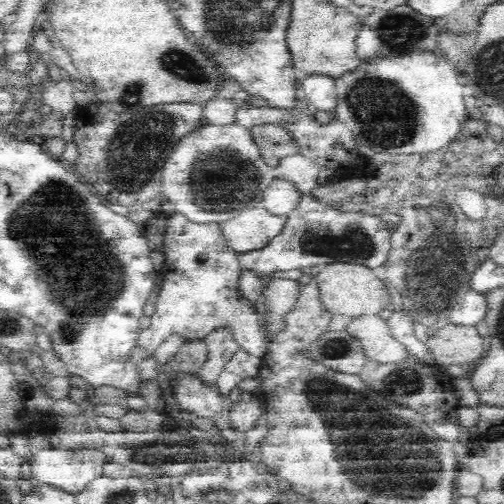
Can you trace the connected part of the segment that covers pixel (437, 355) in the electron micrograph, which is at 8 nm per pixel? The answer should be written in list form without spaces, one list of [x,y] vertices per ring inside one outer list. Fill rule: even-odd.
[[[450,322],[434,330],[426,344],[431,359],[441,368],[457,365],[468,370],[466,364],[472,362],[472,366],[475,365],[485,356],[487,349],[487,339],[475,327]]]

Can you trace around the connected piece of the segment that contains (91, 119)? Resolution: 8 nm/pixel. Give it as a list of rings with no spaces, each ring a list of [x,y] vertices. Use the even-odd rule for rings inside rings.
[[[92,100],[78,109],[74,141],[80,156],[69,168],[78,179],[94,186],[102,198],[126,206],[127,217],[136,225],[143,226],[160,214],[160,206],[166,200],[161,189],[166,157],[178,140],[205,123],[203,110],[204,106],[199,104],[182,102],[144,107],[132,114]]]

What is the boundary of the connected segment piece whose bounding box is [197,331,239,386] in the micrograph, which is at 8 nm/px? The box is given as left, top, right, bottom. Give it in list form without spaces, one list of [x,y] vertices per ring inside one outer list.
[[[228,331],[212,332],[205,336],[204,340],[209,344],[209,353],[207,362],[203,368],[198,371],[197,377],[208,386],[214,386],[224,372],[226,364],[234,358],[238,352],[239,345],[232,339]]]

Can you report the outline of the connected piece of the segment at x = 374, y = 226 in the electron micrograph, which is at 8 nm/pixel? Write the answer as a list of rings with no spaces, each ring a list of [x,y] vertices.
[[[316,193],[300,194],[298,206],[287,216],[282,232],[279,232],[266,246],[244,254],[238,254],[240,268],[256,271],[258,274],[290,272],[296,268],[313,267],[336,263],[364,264],[371,269],[385,264],[390,254],[393,228],[380,216],[363,211],[344,212],[338,205],[324,203]]]

